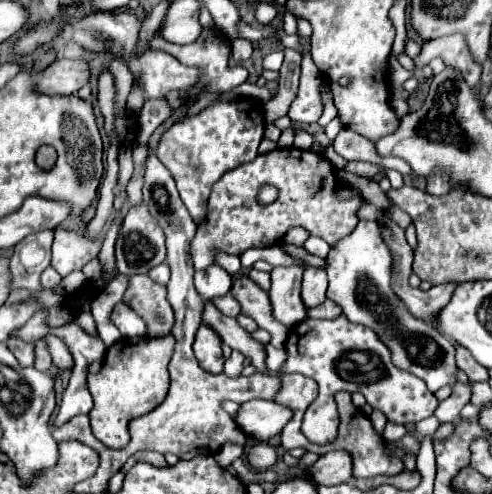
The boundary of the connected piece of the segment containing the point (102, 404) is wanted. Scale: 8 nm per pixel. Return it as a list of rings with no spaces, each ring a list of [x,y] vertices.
[[[172,334],[164,338],[120,338],[114,346],[106,350],[102,370],[98,374],[88,374],[88,388],[94,398],[94,408],[90,412],[94,436],[108,448],[122,448],[128,444],[128,420],[154,410],[168,394],[170,376],[168,362],[173,355],[175,338]]]

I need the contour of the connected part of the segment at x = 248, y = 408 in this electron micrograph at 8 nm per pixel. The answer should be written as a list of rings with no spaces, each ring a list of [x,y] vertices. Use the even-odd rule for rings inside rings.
[[[250,400],[240,406],[234,422],[246,436],[266,442],[282,432],[290,416],[292,412],[286,406],[280,406],[272,400]]]

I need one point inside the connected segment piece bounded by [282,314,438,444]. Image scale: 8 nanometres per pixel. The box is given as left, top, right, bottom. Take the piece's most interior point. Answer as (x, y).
(339, 355)

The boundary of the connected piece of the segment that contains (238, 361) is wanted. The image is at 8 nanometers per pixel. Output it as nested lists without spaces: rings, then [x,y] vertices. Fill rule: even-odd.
[[[232,350],[232,356],[226,360],[226,364],[224,364],[224,374],[228,374],[228,376],[240,376],[240,372],[242,372],[242,366],[244,364],[244,356],[242,356],[242,352],[238,352],[238,350]]]

